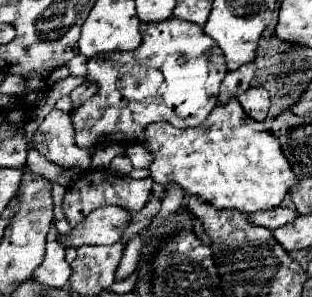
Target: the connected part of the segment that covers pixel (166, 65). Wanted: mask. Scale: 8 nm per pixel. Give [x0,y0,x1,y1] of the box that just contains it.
[70,18,228,150]

